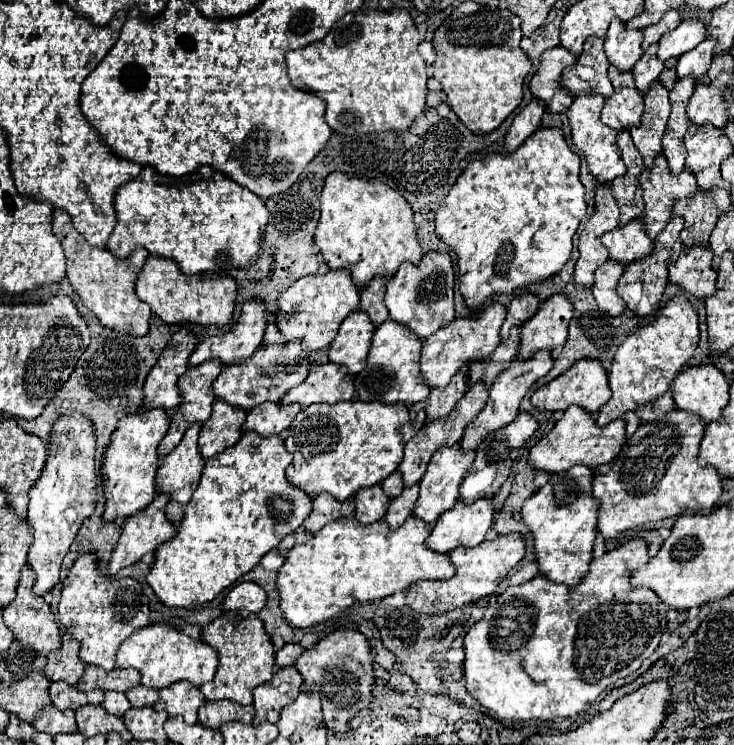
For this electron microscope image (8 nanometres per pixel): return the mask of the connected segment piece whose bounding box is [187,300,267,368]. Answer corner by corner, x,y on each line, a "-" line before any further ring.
247,300
243,304
241,318
223,336
213,336
203,340
189,358
189,366
199,366
205,360
219,358
225,366
241,364
247,360
261,344
263,330
265,330
265,306
257,304
255,300

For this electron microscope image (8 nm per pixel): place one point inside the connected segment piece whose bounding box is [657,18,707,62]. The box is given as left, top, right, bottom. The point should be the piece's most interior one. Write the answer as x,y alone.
690,32

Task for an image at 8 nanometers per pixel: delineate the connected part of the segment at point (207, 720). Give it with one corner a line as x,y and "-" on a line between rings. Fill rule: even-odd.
219,700
219,702
207,702
205,706
199,708
199,722
207,728
221,728
227,722
235,720
235,704
227,702
227,700

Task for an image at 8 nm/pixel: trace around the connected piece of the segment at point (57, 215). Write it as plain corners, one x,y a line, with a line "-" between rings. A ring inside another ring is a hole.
53,210
53,234
59,238
65,258
67,258
67,280
73,290
83,300
85,308
91,310
99,322
115,332
123,332
123,336
145,336
149,332
151,308
141,302
135,294
135,280
141,268
147,262
149,252
145,248
137,248
129,258
115,258
107,248
95,248
85,242
85,238
73,228
71,218
63,210

